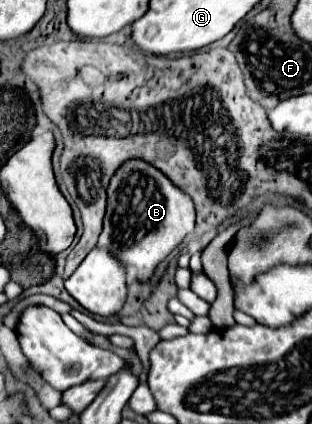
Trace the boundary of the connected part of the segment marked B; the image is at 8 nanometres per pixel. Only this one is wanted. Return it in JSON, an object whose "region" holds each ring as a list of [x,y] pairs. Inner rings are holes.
{"region":[[[128,160],[114,174],[108,186],[108,208],[98,244],[126,266],[130,280],[148,282],[156,272],[158,264],[168,258],[168,254],[176,246],[180,246],[180,242],[192,230],[192,198],[176,188],[160,170],[142,160]]]}

